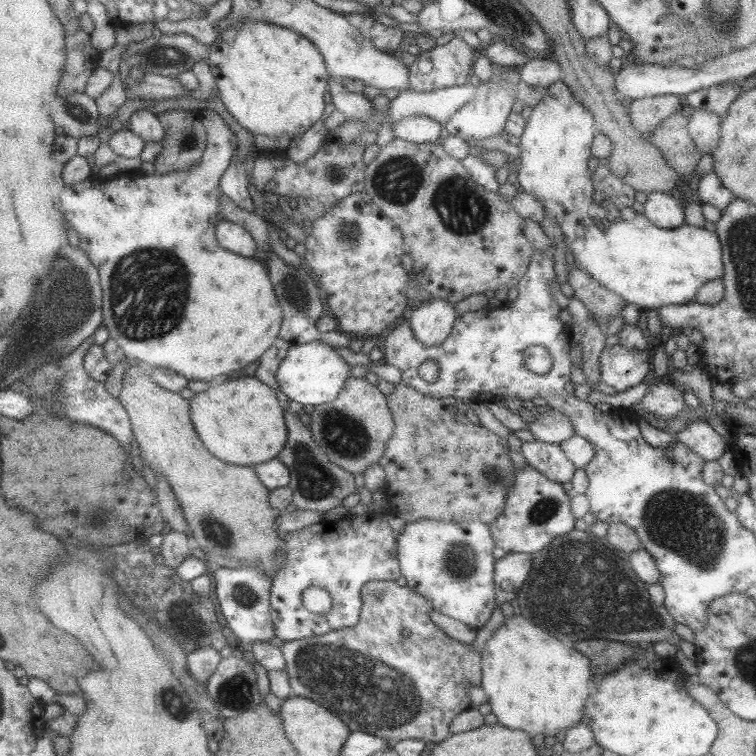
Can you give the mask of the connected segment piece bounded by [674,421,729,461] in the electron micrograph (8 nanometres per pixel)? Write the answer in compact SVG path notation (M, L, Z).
M707 421L692 422L686 430L674 436L705 461L718 460L726 450L729 450L729 444L724 443L723 437L713 430Z

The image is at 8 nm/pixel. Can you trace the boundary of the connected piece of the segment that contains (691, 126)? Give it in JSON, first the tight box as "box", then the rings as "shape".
{"box":[688,110,722,154],"shape":[[[696,110],[689,117],[688,130],[700,154],[710,154],[718,148],[722,119],[715,112]]]}

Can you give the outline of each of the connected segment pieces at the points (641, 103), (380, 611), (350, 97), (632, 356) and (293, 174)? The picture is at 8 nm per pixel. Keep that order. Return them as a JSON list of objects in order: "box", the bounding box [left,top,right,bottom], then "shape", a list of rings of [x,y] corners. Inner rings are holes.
[{"box":[628,95,680,138],"shape":[[[680,95],[648,96],[633,100],[628,106],[633,127],[642,138],[650,138],[654,129],[664,119],[676,113]]]},{"box":[281,580,482,744],"shape":[[[391,580],[368,581],[361,588],[361,599],[363,605],[359,621],[354,626],[307,640],[284,641],[281,651],[293,694],[321,704],[341,718],[351,731],[361,730],[391,743],[408,738],[425,740],[430,744],[442,742],[451,735],[449,728],[452,719],[462,711],[473,708],[467,688],[482,682],[481,653],[473,650],[471,644],[453,640],[442,631],[428,616],[428,612],[433,610],[432,603],[407,585],[400,586]],[[403,628],[410,630],[409,636],[402,635]],[[370,664],[380,664],[386,668],[372,672],[368,668]]]},{"box":[327,75,374,119],"shape":[[[329,75],[327,89],[332,95],[332,103],[335,108],[344,113],[346,119],[369,119],[374,110],[372,101],[363,94],[349,91],[342,83],[341,78]]]},{"box":[600,344,652,393],"shape":[[[620,344],[607,346],[600,353],[601,380],[604,388],[612,387],[617,393],[624,392],[642,383],[652,363],[651,350],[630,350]]]},{"box":[266,141,367,210],"shape":[[[325,141],[302,165],[292,162],[289,158],[284,160],[284,167],[276,171],[274,178],[268,181],[266,190],[279,196],[288,196],[292,204],[297,196],[315,199],[322,202],[328,210],[349,194],[365,190],[367,166],[364,165],[363,154],[367,147],[360,142],[344,146],[337,142]]]}]

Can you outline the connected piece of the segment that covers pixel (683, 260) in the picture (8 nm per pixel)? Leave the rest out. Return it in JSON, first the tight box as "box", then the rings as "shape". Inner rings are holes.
{"box":[517,81,723,309],"shape":[[[564,81],[551,84],[542,102],[532,109],[522,136],[519,136],[521,154],[518,160],[521,164],[517,185],[524,188],[525,194],[532,194],[539,200],[548,218],[554,218],[559,224],[575,264],[589,272],[602,286],[621,296],[627,304],[636,304],[640,309],[658,309],[692,302],[701,284],[723,275],[723,252],[719,236],[704,227],[695,227],[686,222],[678,228],[658,228],[644,213],[637,212],[631,206],[622,207],[621,220],[611,219],[608,227],[602,226],[597,218],[590,217],[588,210],[597,201],[597,193],[588,162],[592,156],[591,144],[598,132],[594,115],[575,99],[569,86]]]}

